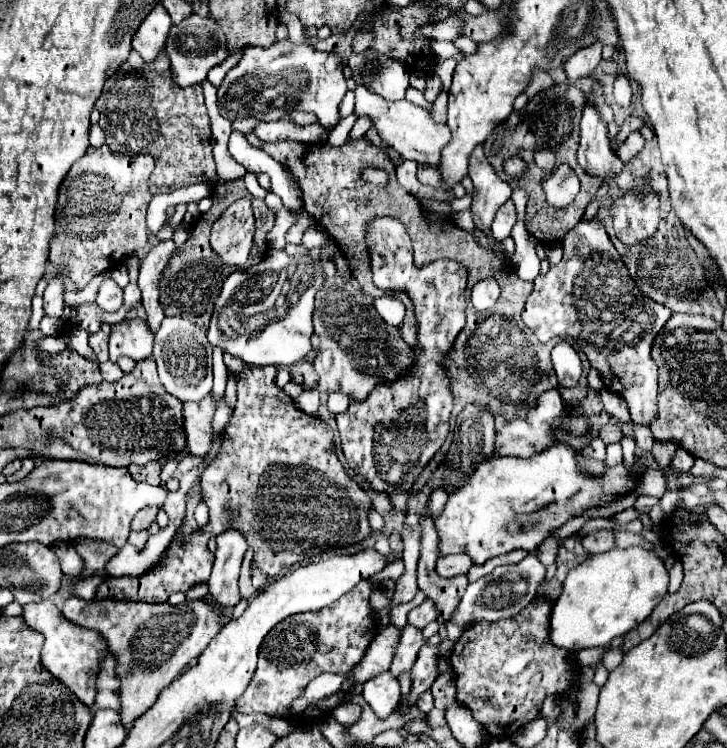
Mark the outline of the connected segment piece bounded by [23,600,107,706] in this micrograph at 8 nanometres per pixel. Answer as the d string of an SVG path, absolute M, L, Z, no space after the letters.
M41 600L37 604L27 604L23 618L31 628L35 628L37 632L41 632L45 636L45 644L43 644L43 652L41 652L43 666L55 678L59 678L85 706L93 706L95 694L97 694L95 692L97 674L101 670L101 660L107 654L105 638L99 632L81 628L81 626L65 620L65 616L49 600Z

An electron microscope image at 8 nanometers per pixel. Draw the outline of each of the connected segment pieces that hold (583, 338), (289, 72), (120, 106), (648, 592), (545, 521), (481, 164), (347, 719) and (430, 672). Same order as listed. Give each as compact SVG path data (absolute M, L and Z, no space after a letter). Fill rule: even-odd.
M595 218L571 228L561 248L561 262L535 278L535 288L523 310L523 322L541 342L565 336L575 338L591 366L603 374L605 386L625 398L631 420L649 426L653 416L657 416L657 364L651 360L651 344L669 320L671 310L655 304L637 288L603 224ZM609 368L619 378L619 384L609 384Z
M291 40L273 42L269 48L247 48L241 62L227 72L227 78L217 90L217 104L219 112L227 120L241 120L241 118L257 118L263 122L281 120L291 114L291 110L305 110L313 112L319 118L319 124L333 130L339 122L339 102L347 94L347 80L343 76L341 56L335 52L319 52L307 44L293 44Z
M131 52L129 60L105 86L95 108L101 112L99 126L107 132L107 146L117 154L147 152L155 158L155 170L149 178L151 194L173 192L197 182L215 182L217 174L211 144L199 144L199 112L207 112L203 88L181 88L173 84L169 58L165 54L159 54L159 60L147 64L137 52Z
M639 546L613 548L605 554L593 554L583 564L571 568L551 612L551 642L579 652L583 648L609 646L615 636L637 628L667 594L669 572L665 560L671 554L667 546L651 550Z
M555 444L547 448L545 452L533 456L533 458L501 458L493 456L491 460L485 460L477 466L473 476L457 488L453 494L449 494L449 500L443 508L443 512L435 518L435 528L439 534L439 554L467 554L473 564L481 566L489 558L507 554L517 548L533 550L537 548L545 538L549 538L549 532L565 524L569 518L583 514L583 510L599 504L605 496L623 494L627 490L633 490L637 482L643 476L643 468L639 466L641 458L635 460L631 472L625 468L625 464L619 464L615 468L607 468L607 472L601 478L579 474L575 450L567 444Z
M479 144L469 156L469 176L475 186L471 204L475 224L483 230L489 230L493 222L493 210L497 210L505 200L511 198L513 188L509 186L509 182L497 176L495 168L489 164L485 156L483 144Z
M343 704L343 706L339 706L335 712L333 712L333 716L341 722L341 724L345 724L345 726L351 726L355 720L359 720L359 716L361 716L361 706L357 706L357 704Z
M448 639L437 645L423 644L421 646L417 654L417 662L413 666L413 688L409 698L401 698L403 706L413 706L419 694L431 688L431 684L437 678L437 658L451 655L453 646L454 643L449 642Z

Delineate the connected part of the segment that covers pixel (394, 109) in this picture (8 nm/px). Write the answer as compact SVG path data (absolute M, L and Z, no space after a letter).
M363 86L355 88L355 96L357 96L357 104L355 104L355 114L363 116L369 114L379 130L379 134L383 136L383 140L389 142L389 146L393 150L397 150L405 160L415 160L419 164L431 164L431 166L439 166L441 160L441 148L445 144L449 144L451 140L451 132L447 124L435 124L429 116L429 112L421 106L415 106L407 100L399 100L399 102L387 102L381 96L369 92Z

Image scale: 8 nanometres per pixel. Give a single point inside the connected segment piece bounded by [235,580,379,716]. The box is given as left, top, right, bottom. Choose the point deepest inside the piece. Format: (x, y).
(334, 639)

